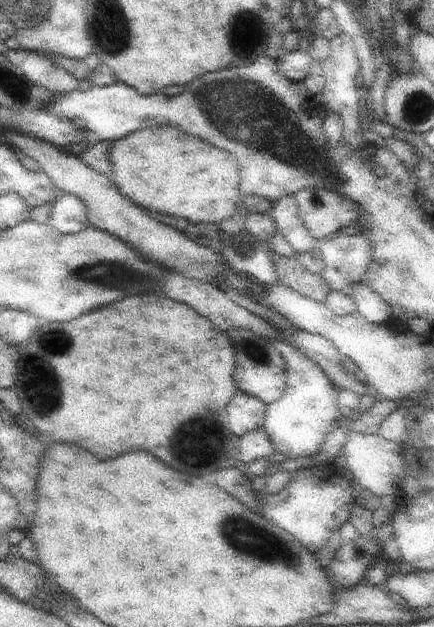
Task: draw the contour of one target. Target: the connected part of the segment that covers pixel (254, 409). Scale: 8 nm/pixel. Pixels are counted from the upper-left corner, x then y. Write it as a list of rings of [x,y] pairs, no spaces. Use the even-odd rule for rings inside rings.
[[[238,390],[227,407],[232,434],[241,437],[263,427],[266,410],[266,404],[262,400]]]

